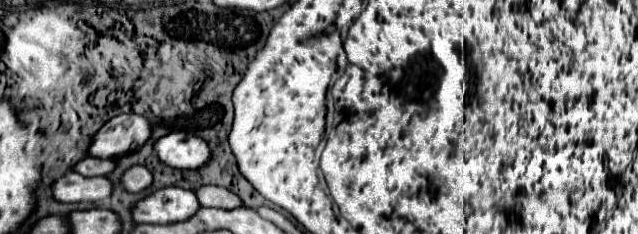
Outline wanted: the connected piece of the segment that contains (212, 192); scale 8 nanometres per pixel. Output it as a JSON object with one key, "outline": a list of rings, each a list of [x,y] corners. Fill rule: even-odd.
{"outline":[[[213,185],[199,187],[195,191],[195,195],[199,197],[199,201],[201,201],[203,207],[217,207],[217,209],[245,207],[243,201],[235,193],[231,193],[229,189],[223,189],[223,187],[213,187]]]}

